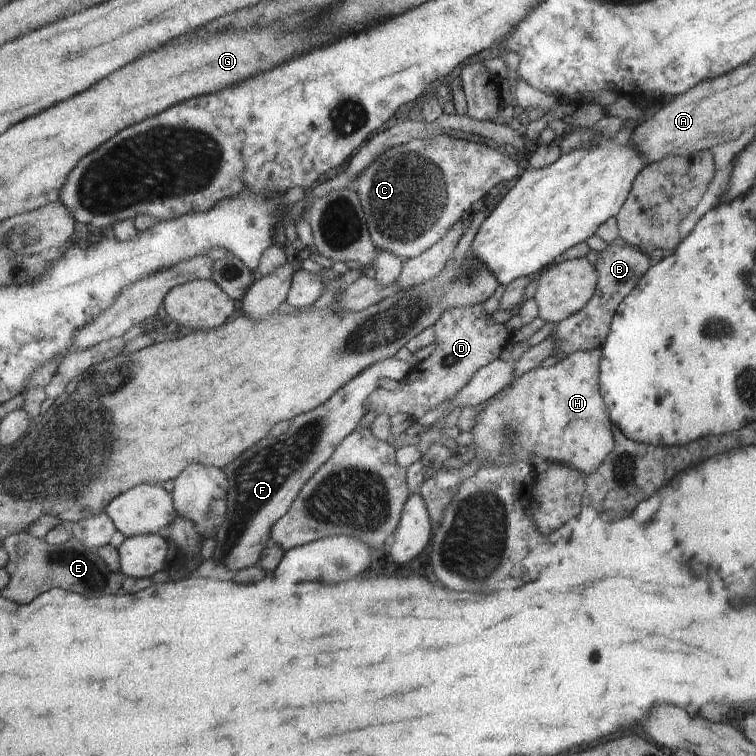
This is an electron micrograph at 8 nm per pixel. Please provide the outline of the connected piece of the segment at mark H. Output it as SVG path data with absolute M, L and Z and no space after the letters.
M601 349L593 351L576 351L573 352L573 354L563 356L556 364L548 365L545 368L542 366L536 367L525 374L517 376L504 391L495 394L488 402L480 404L482 410L478 412L478 422L476 422L476 426L472 428L473 442L462 455L476 456L476 458L480 460L480 466L482 466L482 464L486 464L486 466L490 466L490 464L494 464L494 466L510 466L510 464L516 464L516 462L530 461L531 456L540 456L540 458L544 458L544 460L548 460L548 462L558 462L558 464L568 466L568 468L574 468L574 470L583 473L584 476L596 472L598 466L606 460L606 456L614 450L614 438L612 437L612 430L610 428L612 418L608 418L609 408L605 404L601 392L598 392L598 390L601 390L601 358Z

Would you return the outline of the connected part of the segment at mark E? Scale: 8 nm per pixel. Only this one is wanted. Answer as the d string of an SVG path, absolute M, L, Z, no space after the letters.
M29 531L16 533L4 539L4 547L11 559L7 566L12 577L8 588L2 592L6 598L20 604L30 604L53 588L63 588L88 597L118 594L124 586L124 572L114 572L102 558L99 548L86 546L78 537L72 537L62 546L50 544L45 538L31 535Z

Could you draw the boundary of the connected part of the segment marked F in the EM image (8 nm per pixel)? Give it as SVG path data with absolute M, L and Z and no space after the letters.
M432 343L416 350L412 363L391 357L372 364L366 371L350 380L350 383L339 388L332 398L320 407L294 418L286 432L279 436L266 436L260 443L254 444L228 464L223 470L229 484L227 510L224 522L215 536L216 547L212 558L220 563L220 566L234 572L258 563L262 550L271 539L270 532L274 524L290 511L301 488L309 482L322 464L332 458L333 452L356 429L364 414L368 412L366 400L372 392L380 388L378 382L382 378L405 379L414 366L428 358L435 348L436 345Z

